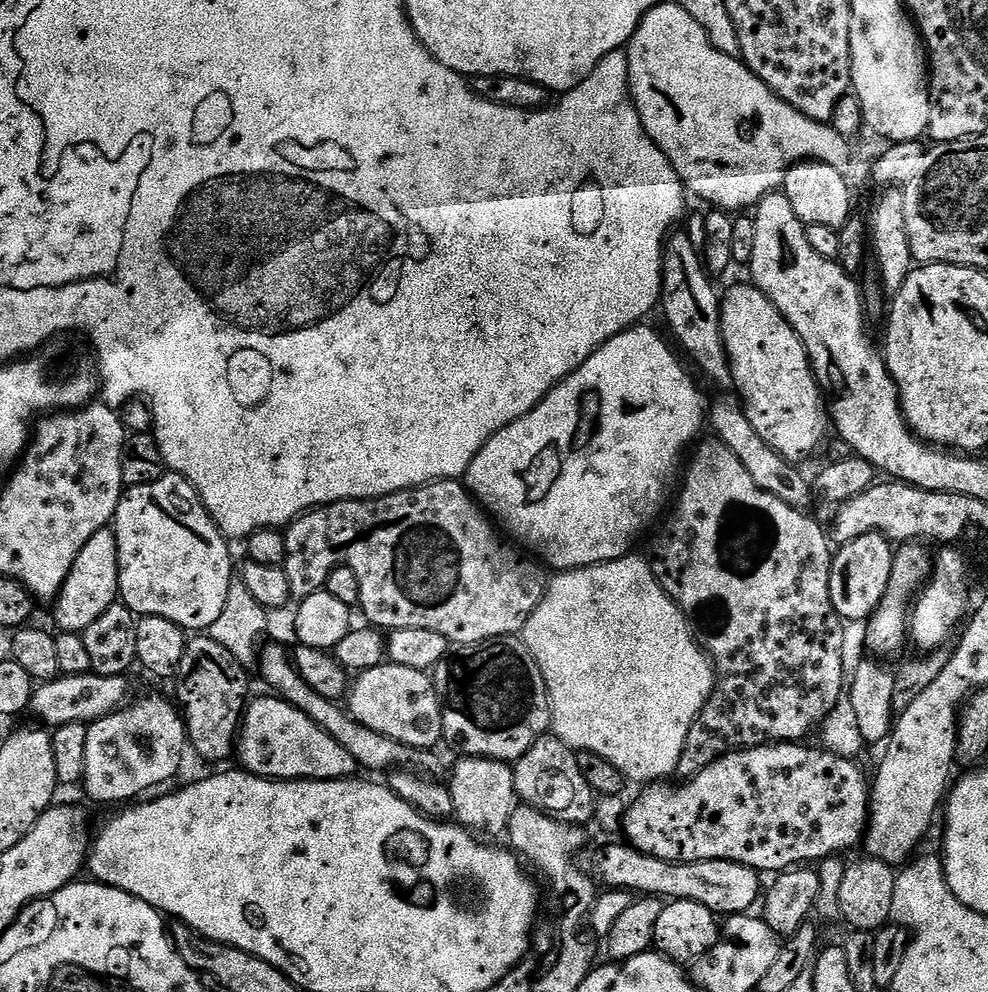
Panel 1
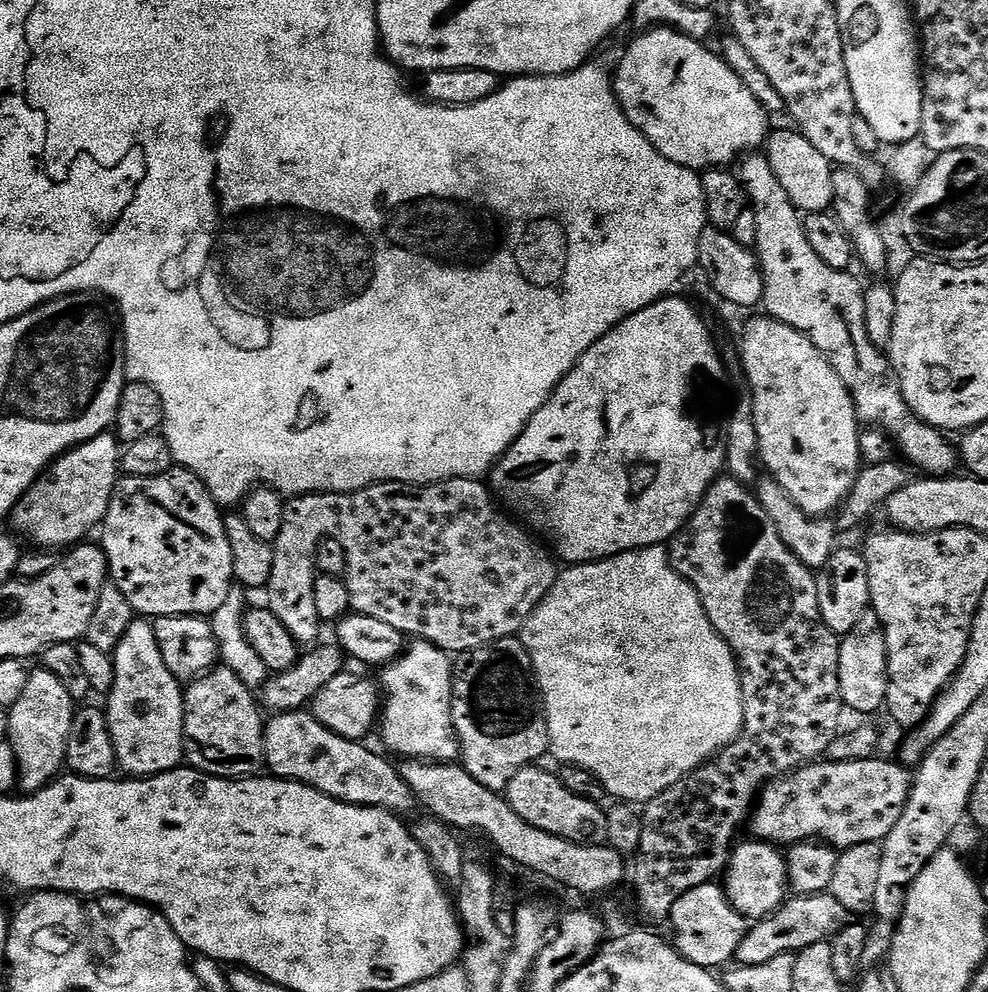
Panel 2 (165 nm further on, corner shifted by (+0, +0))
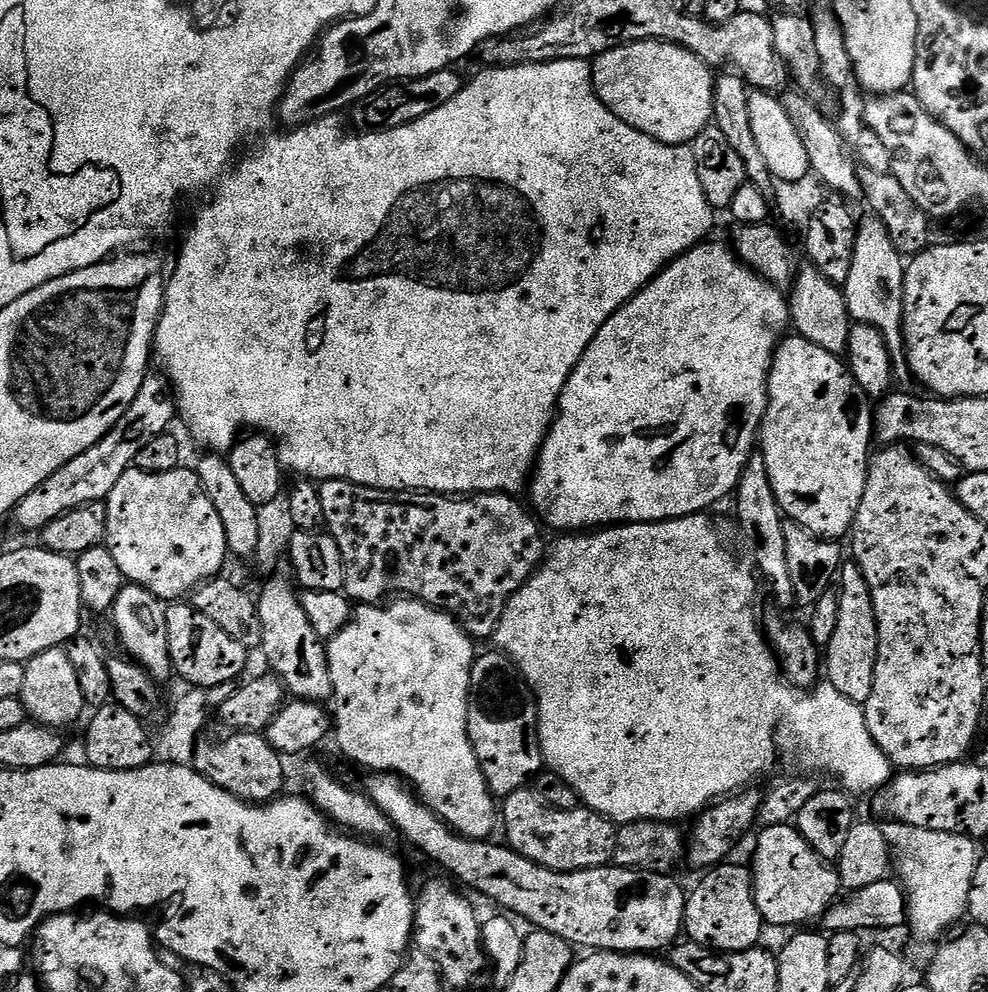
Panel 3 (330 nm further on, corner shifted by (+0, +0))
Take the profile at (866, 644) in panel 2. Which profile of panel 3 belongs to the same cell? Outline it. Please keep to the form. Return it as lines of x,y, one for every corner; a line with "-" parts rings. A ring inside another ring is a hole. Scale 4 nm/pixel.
848,562
838,573
838,627
834,630
834,638
826,646
826,680
838,690
838,694
846,694
858,705
864,705
870,698
870,690
874,686
874,666
878,658
878,622
874,614
872,588
862,578
862,570
854,562

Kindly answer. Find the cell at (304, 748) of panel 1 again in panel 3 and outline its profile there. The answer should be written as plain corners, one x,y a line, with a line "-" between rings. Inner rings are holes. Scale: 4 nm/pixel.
391,774
369,777
366,795
386,814
397,833
401,832
426,859
453,872
465,889
473,888
478,895
493,900
500,907
497,909
521,921
529,920
533,929
558,934
577,949
588,948
584,950
592,952
660,954
663,948
671,949
681,939
686,892
671,880
671,875
649,872
640,884
639,871
619,866
577,872
550,870
530,862
530,858
522,858
522,854
503,843
472,840
454,831
425,806
401,777
-
639,884
640,892
632,893

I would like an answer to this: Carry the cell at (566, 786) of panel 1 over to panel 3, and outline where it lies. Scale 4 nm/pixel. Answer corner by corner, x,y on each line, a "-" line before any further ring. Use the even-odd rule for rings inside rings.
531,787
514,790
502,800
502,832
508,835
507,847
538,866
559,872
602,868
613,863
616,854
617,825
607,816
583,806
574,810
554,810
542,802

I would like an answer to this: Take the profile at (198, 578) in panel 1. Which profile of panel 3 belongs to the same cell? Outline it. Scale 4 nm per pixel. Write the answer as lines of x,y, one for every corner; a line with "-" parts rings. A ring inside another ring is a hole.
135,466
128,468
126,474
118,478
114,490
110,490
106,507
106,547
114,554
114,562
118,562
118,570
122,570
127,583
150,590
159,600
176,602
195,592
198,585
217,579
223,573
220,571
224,568
224,559
230,556
226,530
222,530
222,518
218,518
214,502
204,493
191,467
181,466
166,474
150,474

